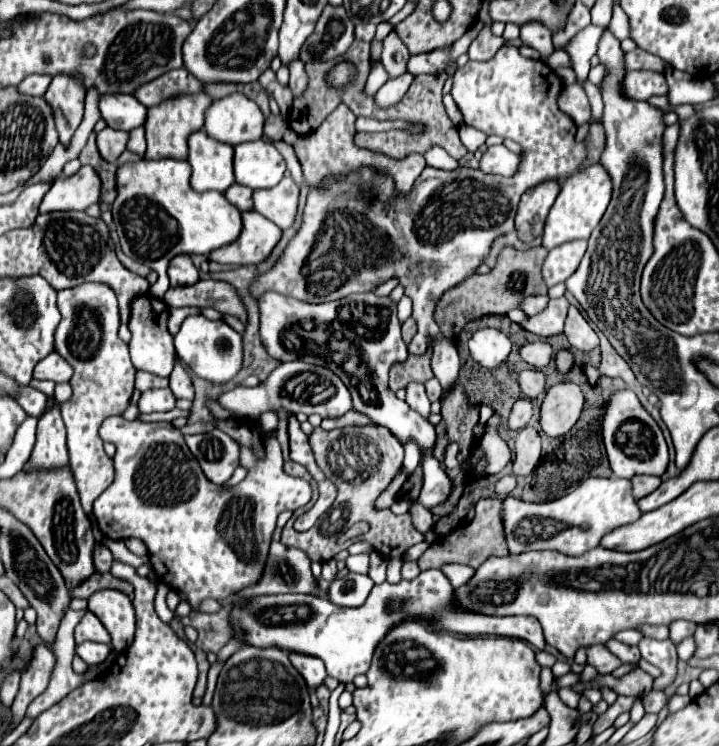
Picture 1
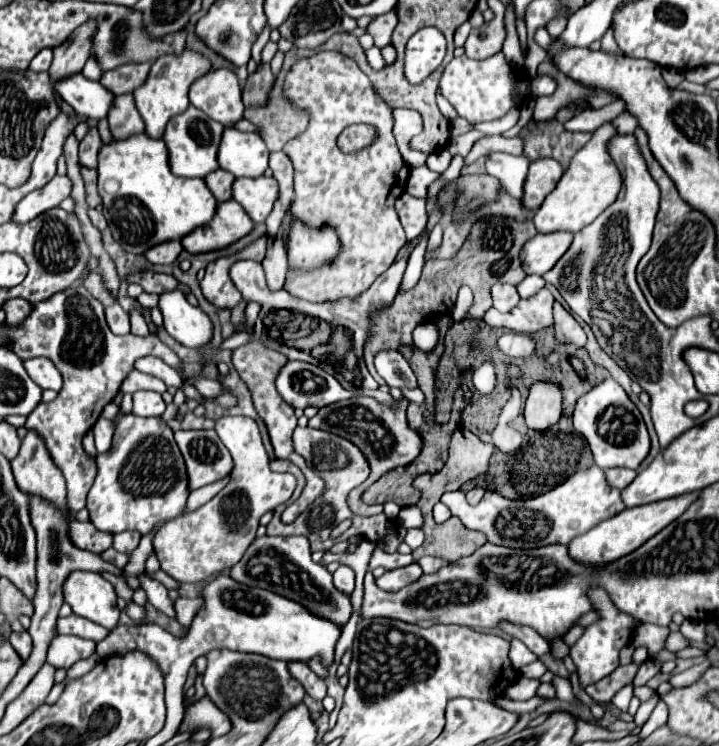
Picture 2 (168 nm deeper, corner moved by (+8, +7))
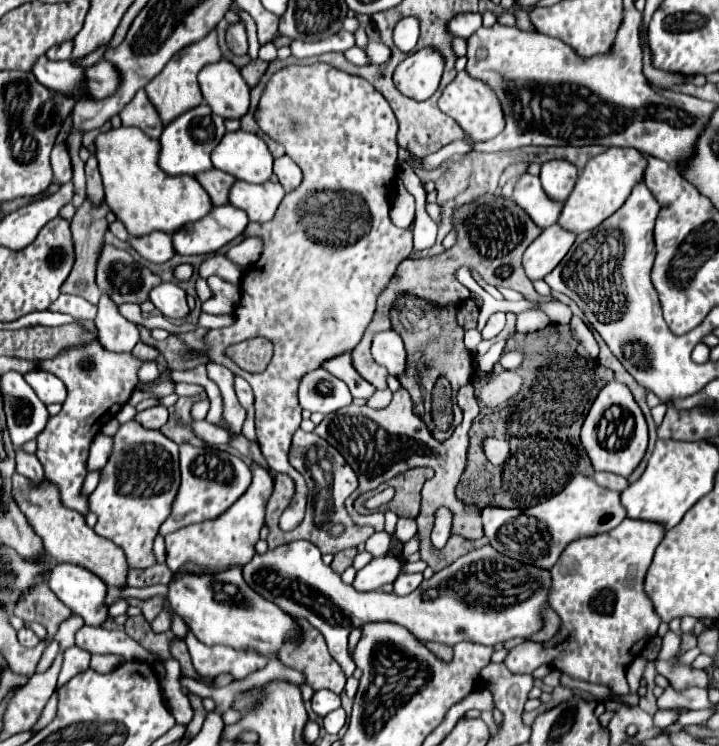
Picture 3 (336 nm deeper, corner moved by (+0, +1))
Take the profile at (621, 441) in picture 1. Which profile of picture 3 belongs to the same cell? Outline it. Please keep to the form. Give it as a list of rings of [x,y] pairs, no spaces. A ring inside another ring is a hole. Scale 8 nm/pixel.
[[[611,380],[603,386],[583,422],[581,444],[595,470],[613,472],[627,478],[641,462],[647,450],[647,422],[641,408],[633,400],[631,390],[625,384]]]

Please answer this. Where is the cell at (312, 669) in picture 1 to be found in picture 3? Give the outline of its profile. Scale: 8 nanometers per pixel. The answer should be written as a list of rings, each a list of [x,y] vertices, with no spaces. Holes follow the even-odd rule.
[[[319,690],[311,698],[311,708],[317,716],[327,716],[329,712],[337,710],[339,706],[341,706],[341,698],[337,694],[333,694],[331,690]]]

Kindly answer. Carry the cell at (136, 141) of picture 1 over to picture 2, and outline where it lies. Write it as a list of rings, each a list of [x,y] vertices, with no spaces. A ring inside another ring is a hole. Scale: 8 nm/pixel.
[[[123,94],[115,98],[115,104],[107,116],[109,120],[109,130],[115,138],[127,138],[127,136],[137,136],[145,130],[145,124],[135,108],[133,96]]]

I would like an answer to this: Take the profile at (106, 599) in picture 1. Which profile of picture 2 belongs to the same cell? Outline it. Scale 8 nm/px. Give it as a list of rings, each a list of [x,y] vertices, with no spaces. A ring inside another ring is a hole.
[[[71,572],[65,586],[65,602],[77,616],[89,618],[107,630],[119,624],[115,588],[97,572]]]

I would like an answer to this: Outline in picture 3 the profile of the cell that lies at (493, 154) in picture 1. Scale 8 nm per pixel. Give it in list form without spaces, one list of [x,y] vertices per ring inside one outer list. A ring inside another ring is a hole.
[[[523,174],[519,178],[519,182],[515,186],[515,192],[513,192],[513,200],[541,228],[553,226],[557,222],[559,214],[561,214],[561,208],[563,208],[563,202],[551,200],[545,194],[545,190],[541,188],[539,178],[537,176],[531,176],[531,174]]]

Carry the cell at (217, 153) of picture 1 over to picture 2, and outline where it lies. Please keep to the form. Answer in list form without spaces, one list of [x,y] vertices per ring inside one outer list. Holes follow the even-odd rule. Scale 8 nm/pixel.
[[[189,106],[183,114],[171,118],[163,134],[163,140],[169,150],[171,172],[181,178],[205,178],[207,174],[215,172],[219,168],[217,150],[219,150],[221,134],[223,134],[223,126],[211,120],[207,114],[199,112],[195,106]]]

